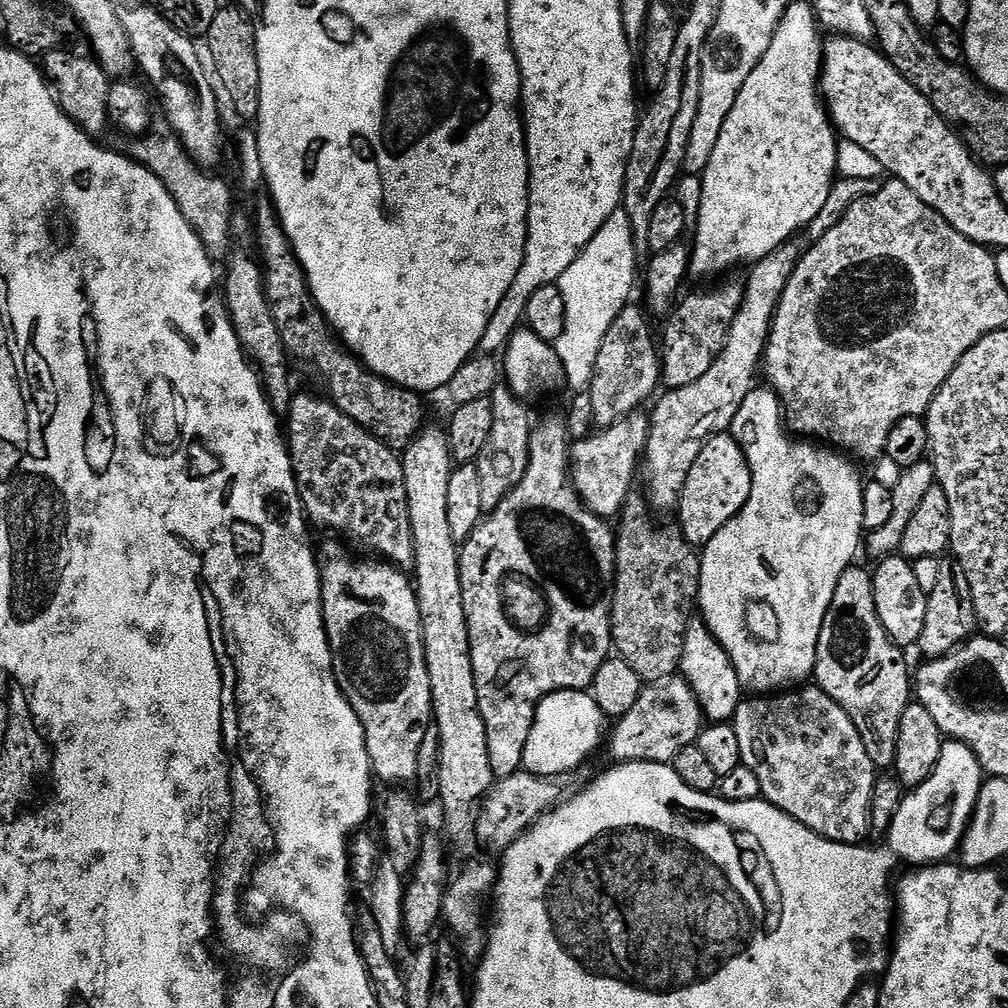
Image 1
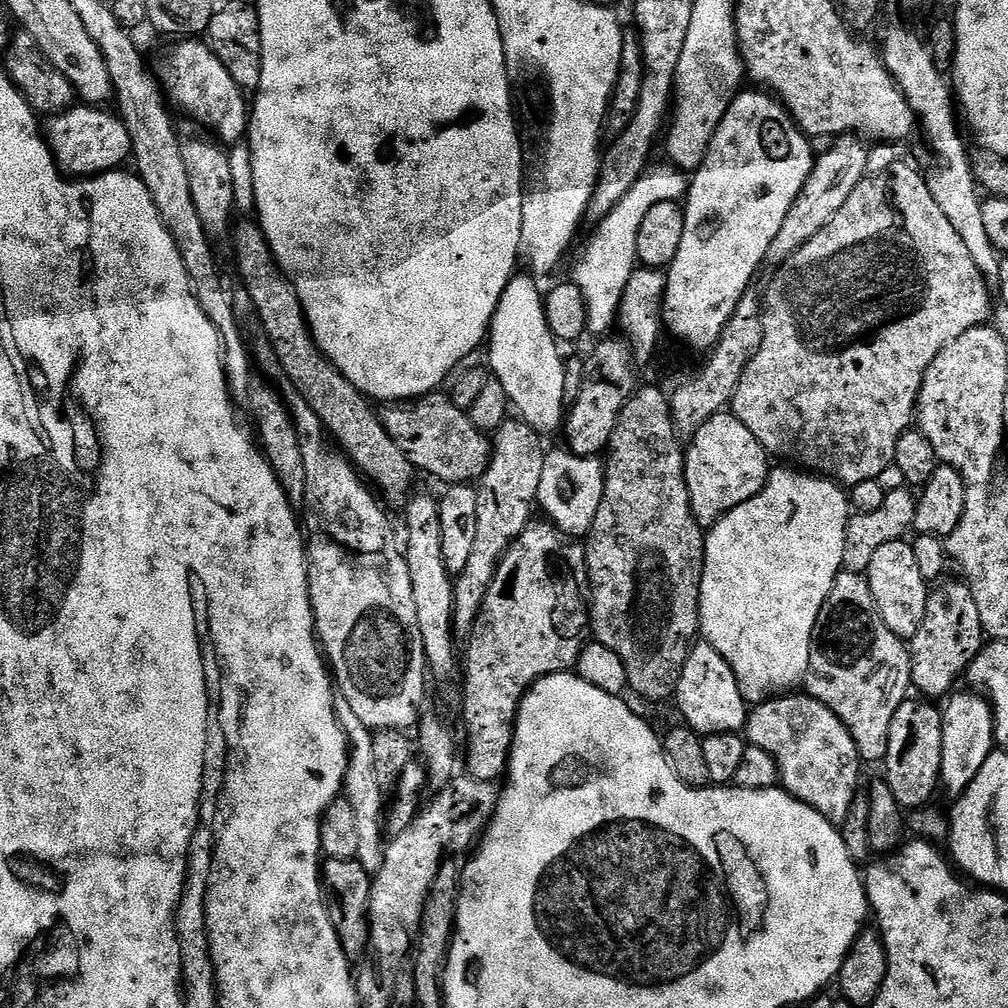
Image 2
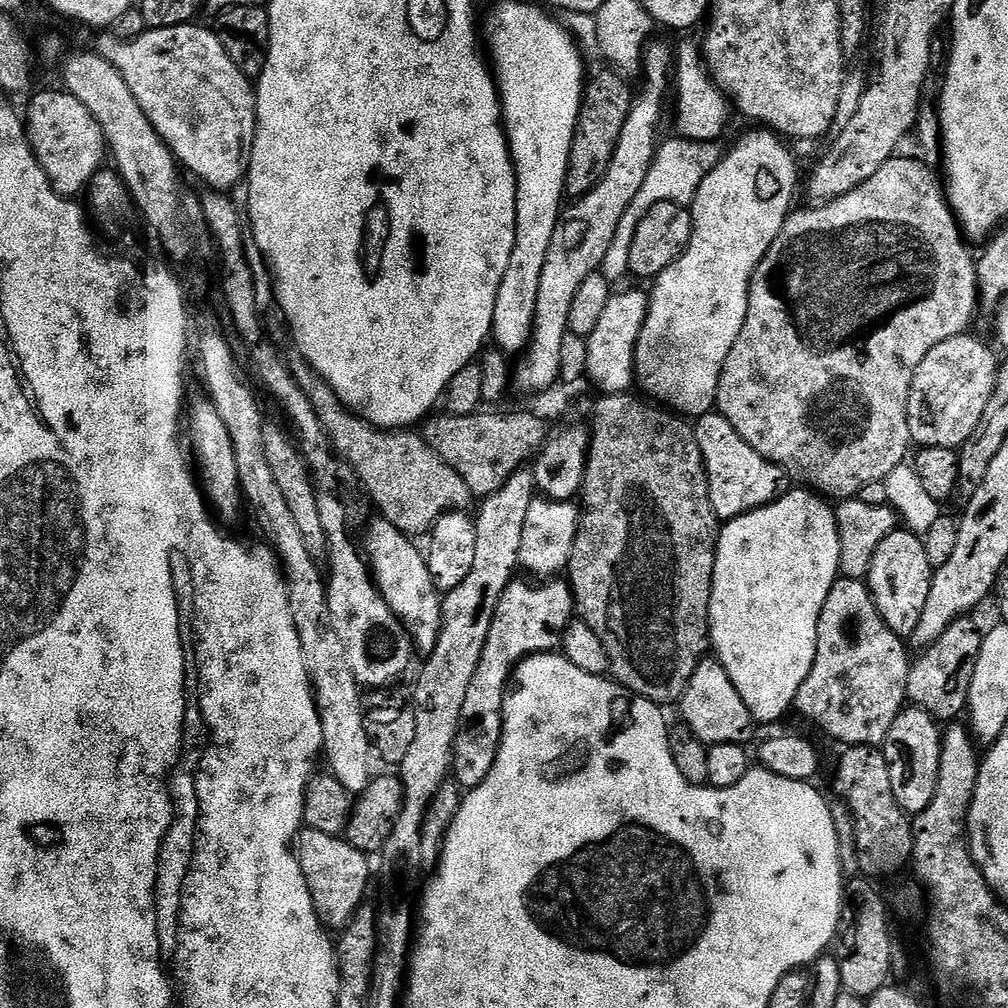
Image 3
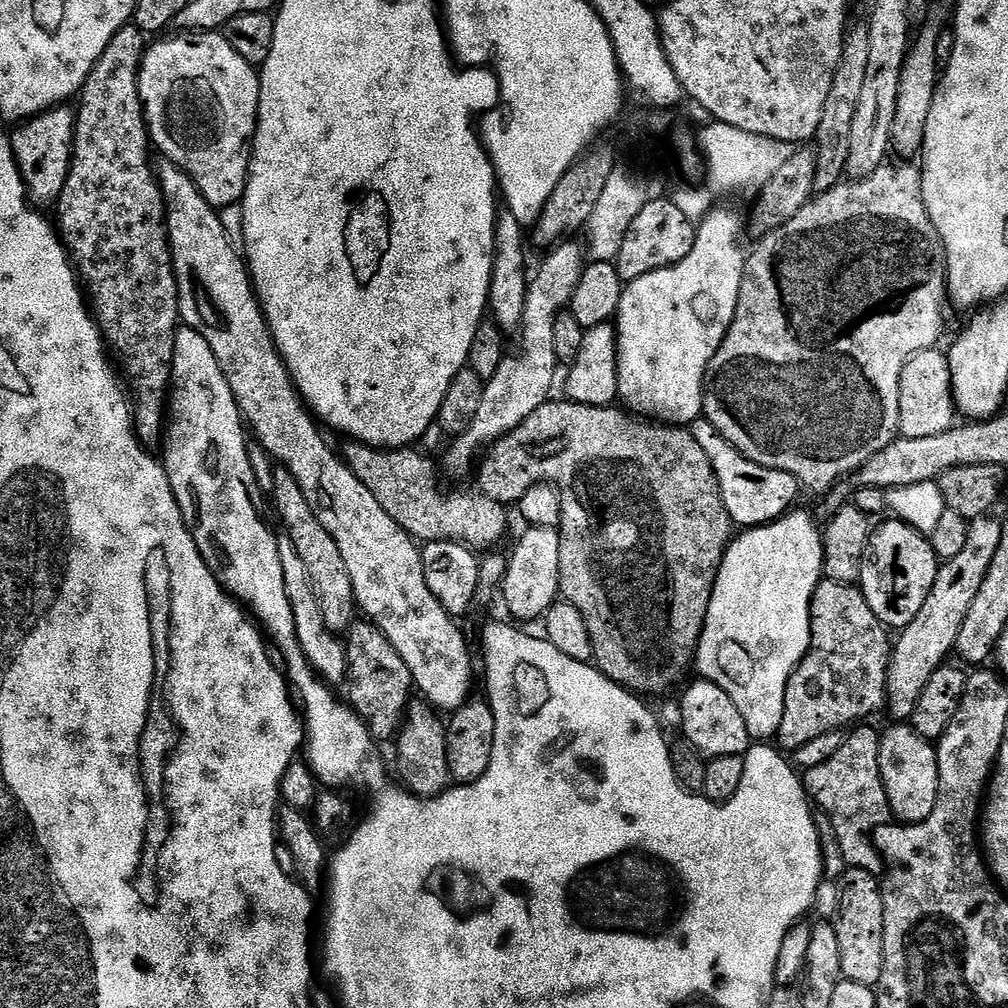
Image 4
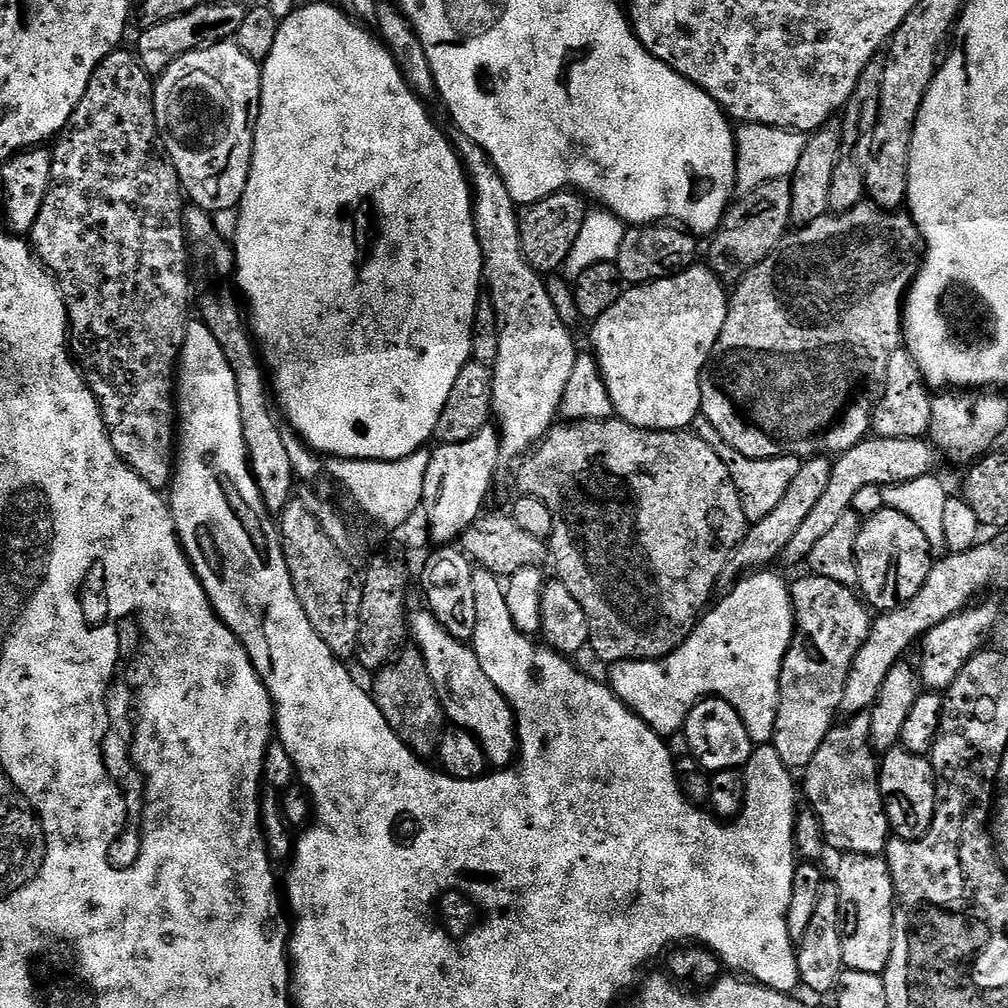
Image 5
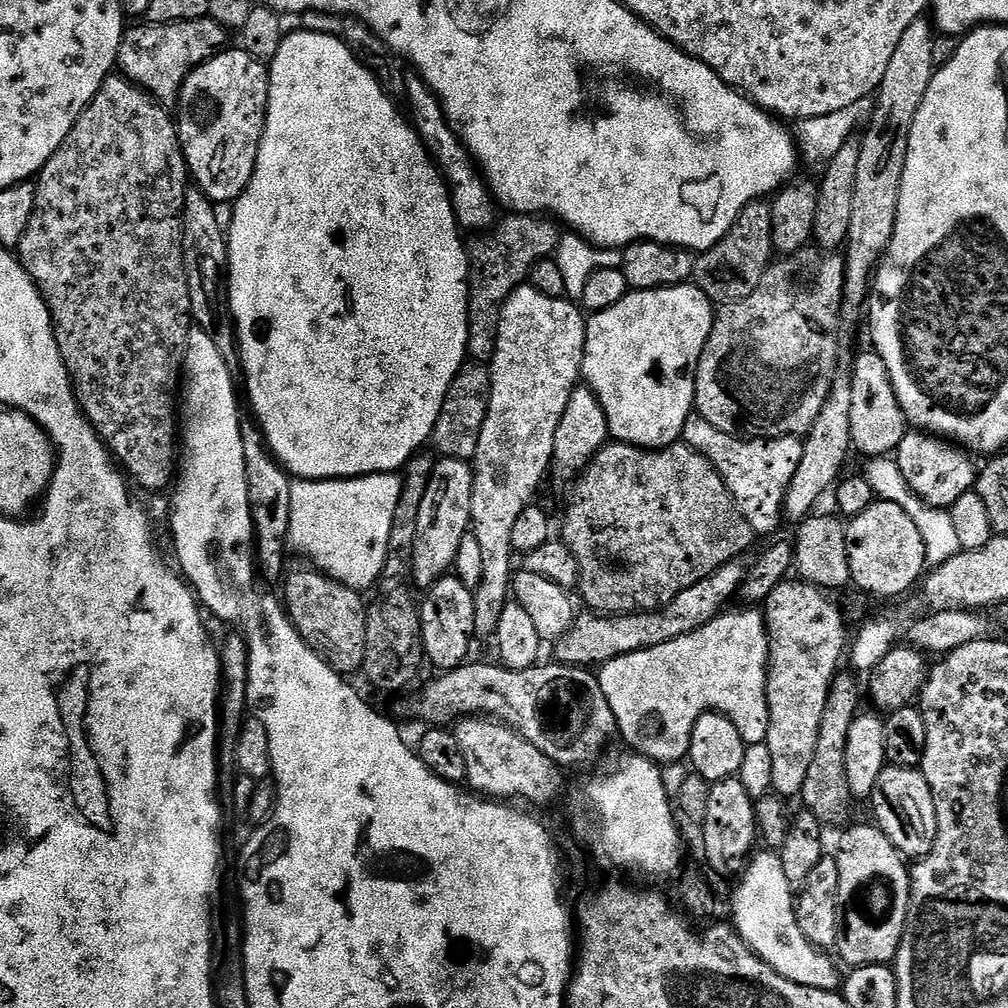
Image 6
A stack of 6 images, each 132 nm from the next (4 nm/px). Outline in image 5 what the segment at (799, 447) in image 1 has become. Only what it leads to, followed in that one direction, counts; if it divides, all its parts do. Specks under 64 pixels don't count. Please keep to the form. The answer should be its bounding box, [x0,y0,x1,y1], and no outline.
[606,570,794,745]

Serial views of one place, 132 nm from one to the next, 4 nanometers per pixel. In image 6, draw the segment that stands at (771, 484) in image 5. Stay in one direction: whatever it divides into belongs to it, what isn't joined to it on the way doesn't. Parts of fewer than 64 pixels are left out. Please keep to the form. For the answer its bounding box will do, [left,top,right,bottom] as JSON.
[682,414,804,536]

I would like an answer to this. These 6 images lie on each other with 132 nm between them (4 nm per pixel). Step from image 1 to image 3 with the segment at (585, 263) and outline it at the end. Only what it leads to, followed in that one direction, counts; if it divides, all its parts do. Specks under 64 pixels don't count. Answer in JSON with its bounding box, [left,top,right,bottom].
[602,138,722,282]

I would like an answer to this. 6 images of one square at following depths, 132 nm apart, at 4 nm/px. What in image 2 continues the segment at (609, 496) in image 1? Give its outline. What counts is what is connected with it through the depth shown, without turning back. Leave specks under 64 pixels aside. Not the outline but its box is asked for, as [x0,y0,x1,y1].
[536,446,605,538]

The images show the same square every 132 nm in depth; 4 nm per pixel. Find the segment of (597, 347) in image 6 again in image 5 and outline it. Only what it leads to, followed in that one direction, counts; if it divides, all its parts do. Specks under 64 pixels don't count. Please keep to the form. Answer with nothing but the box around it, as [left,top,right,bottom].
[591,266,730,432]

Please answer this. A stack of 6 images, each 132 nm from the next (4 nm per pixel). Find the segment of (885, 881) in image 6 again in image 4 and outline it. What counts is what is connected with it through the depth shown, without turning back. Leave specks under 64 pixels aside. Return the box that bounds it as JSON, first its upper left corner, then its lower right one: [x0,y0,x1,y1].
[834,868,884,988]

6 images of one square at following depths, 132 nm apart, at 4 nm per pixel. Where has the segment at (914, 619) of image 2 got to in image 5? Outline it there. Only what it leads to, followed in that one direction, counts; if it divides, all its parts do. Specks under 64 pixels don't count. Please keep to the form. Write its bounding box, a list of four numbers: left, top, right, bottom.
[856,507,934,613]

